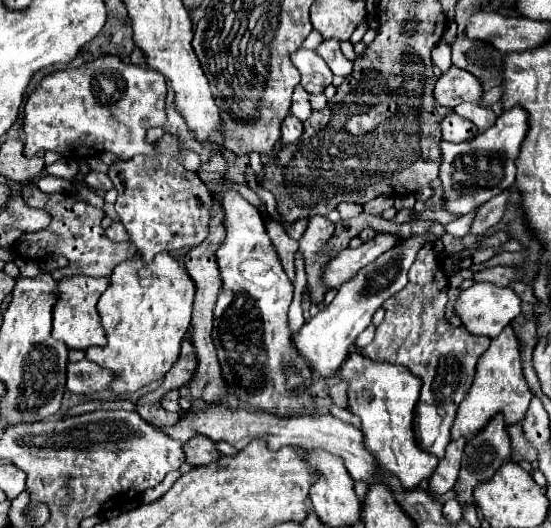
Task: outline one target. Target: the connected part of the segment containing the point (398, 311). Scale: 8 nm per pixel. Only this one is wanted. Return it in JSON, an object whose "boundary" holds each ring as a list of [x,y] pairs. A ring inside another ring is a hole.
{"boundary":[[[429,245],[421,249],[421,255],[417,255],[409,271],[409,283],[397,295],[393,295],[393,299],[387,299],[383,303],[385,319],[377,327],[375,339],[361,349],[363,357],[371,361],[403,365],[423,381],[423,399],[419,401],[419,405],[433,405],[437,409],[437,415],[441,417],[441,435],[429,449],[429,453],[437,459],[443,459],[445,455],[445,447],[451,441],[449,431],[455,421],[457,407],[471,387],[477,359],[491,341],[485,337],[473,337],[463,327],[451,327],[445,321],[445,303],[447,275],[443,273],[443,265],[433,255],[433,247]]]}

